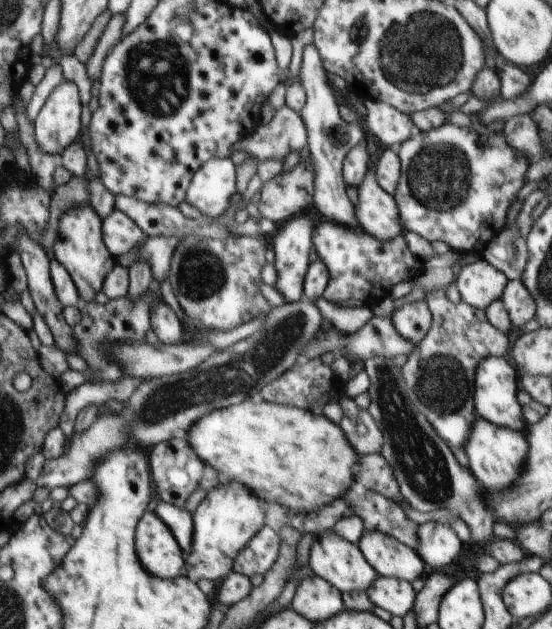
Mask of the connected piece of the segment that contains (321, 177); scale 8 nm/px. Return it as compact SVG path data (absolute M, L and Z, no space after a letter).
M313 43L303 48L299 78L299 83L306 92L306 103L300 113L308 132L309 160L315 169L313 208L319 210L331 222L350 229L361 229L355 207L345 189L342 166L347 153L364 142L366 128L362 123L348 123L340 117L335 87L329 81L321 55Z

